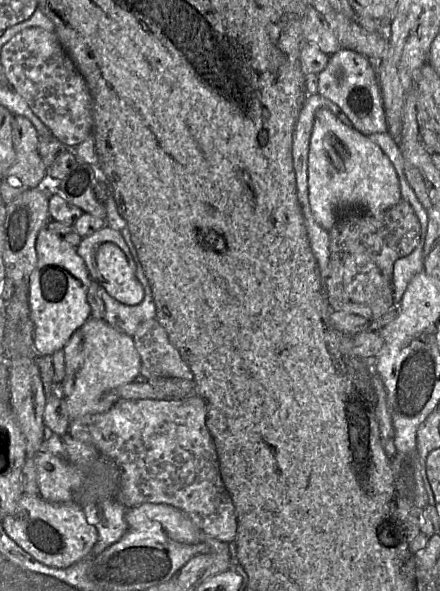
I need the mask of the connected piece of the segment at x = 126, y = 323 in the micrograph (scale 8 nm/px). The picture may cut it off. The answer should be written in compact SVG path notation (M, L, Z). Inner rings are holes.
M99 287L100 297L105 305L104 321L117 331L131 337L141 323L156 319L156 307L151 287L142 287L144 299L140 304L134 306L118 302L103 287Z

